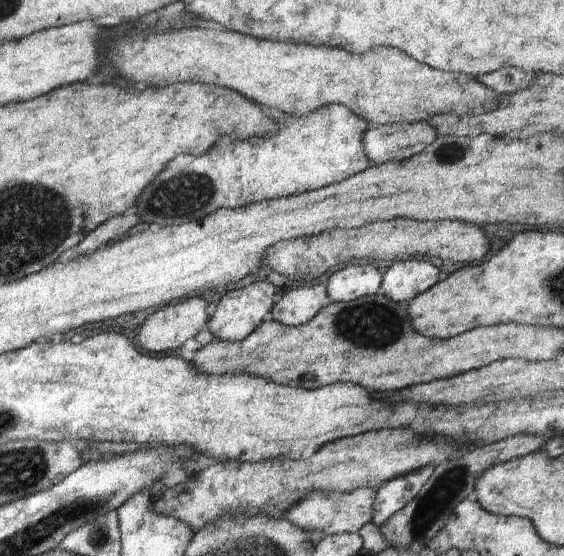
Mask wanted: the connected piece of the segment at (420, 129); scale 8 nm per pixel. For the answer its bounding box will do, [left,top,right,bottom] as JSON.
[363,122,438,165]

